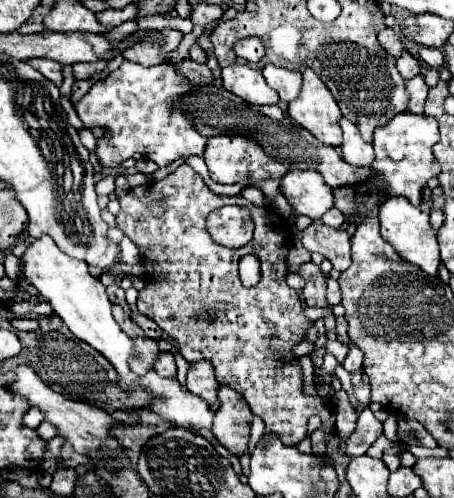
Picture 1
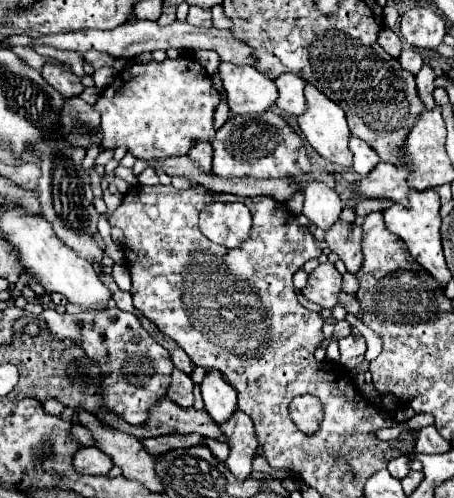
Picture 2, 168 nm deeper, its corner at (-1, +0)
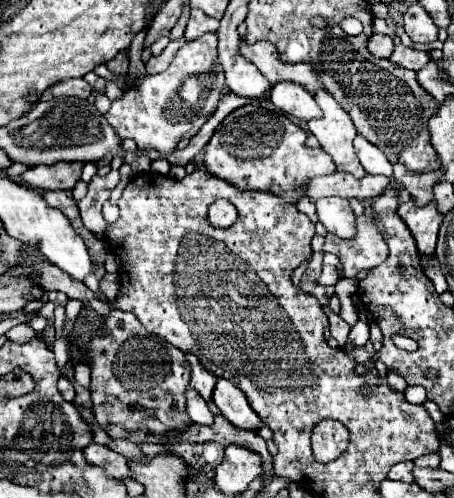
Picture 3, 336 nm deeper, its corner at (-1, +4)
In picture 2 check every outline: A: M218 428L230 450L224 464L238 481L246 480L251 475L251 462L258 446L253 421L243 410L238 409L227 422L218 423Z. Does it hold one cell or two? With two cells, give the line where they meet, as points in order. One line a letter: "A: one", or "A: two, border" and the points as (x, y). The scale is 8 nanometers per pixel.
A: one

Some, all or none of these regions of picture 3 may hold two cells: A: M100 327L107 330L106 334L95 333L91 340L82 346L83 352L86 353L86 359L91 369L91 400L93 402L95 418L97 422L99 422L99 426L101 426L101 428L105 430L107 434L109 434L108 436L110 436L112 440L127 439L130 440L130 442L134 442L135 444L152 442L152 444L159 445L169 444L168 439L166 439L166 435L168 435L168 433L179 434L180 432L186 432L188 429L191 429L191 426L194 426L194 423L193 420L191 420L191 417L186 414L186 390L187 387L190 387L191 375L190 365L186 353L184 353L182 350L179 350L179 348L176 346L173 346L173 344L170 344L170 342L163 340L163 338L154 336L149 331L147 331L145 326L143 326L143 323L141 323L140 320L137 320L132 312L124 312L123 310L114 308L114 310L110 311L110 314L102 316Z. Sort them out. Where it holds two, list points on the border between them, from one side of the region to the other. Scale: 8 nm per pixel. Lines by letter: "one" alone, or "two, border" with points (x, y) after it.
A: one

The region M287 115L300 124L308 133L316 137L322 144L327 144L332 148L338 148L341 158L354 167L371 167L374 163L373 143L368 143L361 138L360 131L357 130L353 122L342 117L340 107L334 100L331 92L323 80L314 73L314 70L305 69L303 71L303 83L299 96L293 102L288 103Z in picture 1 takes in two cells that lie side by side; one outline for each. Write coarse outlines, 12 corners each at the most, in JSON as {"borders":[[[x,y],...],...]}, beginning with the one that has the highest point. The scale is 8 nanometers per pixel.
{"borders":[[[314,70],[287,115],[322,144],[343,143],[340,107]],[[339,120],[341,158],[354,167],[371,167],[373,143],[361,138],[353,122]]]}

